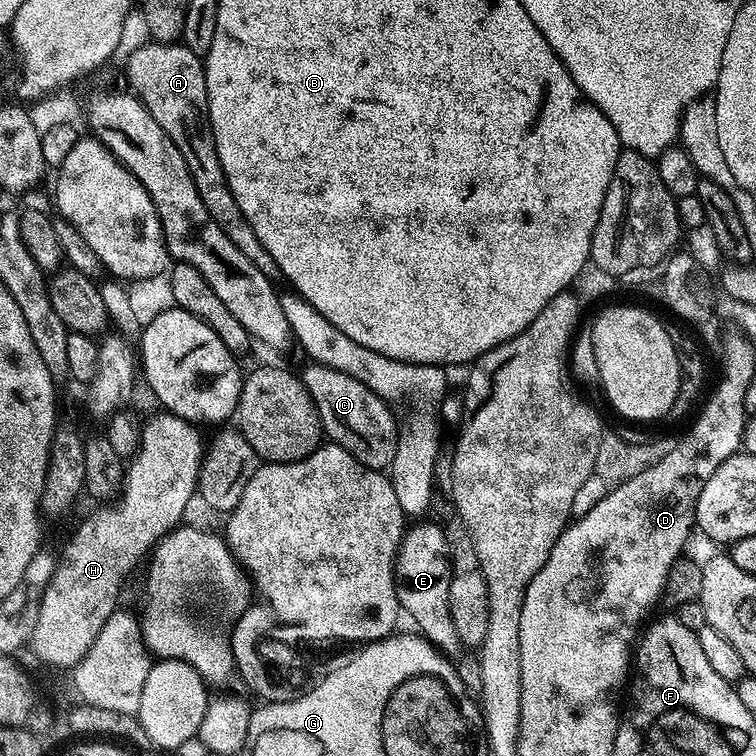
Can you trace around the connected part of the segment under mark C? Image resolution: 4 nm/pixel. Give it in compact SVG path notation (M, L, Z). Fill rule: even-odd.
M309 363L307 367L302 372L302 379L316 404L323 435L331 443L348 451L359 464L377 470L391 469L401 430L397 413L385 400L378 398L374 390L362 386L358 378L350 378L350 374L342 374L342 370L321 364Z

